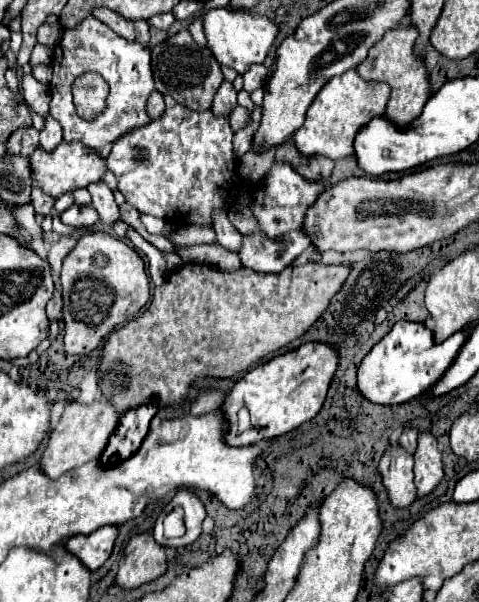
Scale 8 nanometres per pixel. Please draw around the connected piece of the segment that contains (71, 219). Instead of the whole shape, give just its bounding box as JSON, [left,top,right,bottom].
[61,204,99,228]

